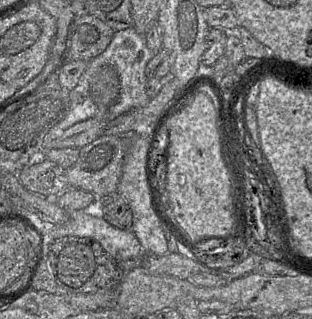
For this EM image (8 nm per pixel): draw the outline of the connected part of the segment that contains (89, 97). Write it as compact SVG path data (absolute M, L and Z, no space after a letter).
M133 27L115 32L106 50L88 62L88 66L77 86L70 91L70 110L44 137L43 152L46 152L46 144L52 142L62 135L66 129L78 122L90 118L111 121L131 109L146 106L150 98L146 94L147 77L145 68L155 54L147 47L145 35L139 34Z

